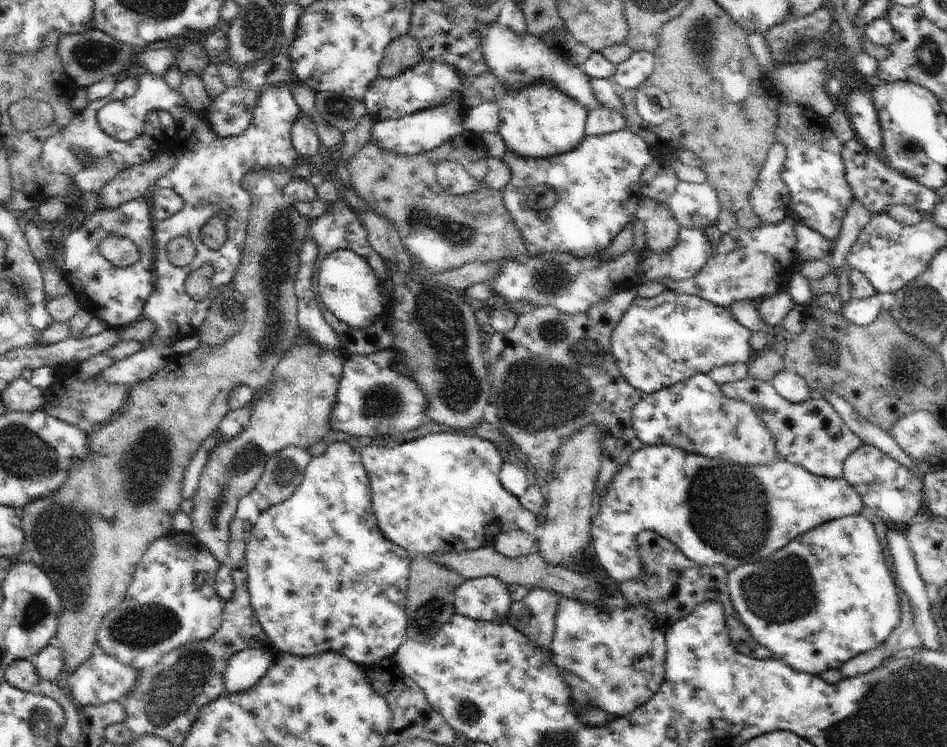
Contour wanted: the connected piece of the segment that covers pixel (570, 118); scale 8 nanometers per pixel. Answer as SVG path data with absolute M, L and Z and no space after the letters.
M538 81L521 89L508 89L498 104L498 134L506 146L521 157L546 158L575 149L586 138L587 106L557 89L550 81Z

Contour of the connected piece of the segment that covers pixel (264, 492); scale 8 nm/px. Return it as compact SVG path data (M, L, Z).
M296 445L284 447L268 459L260 480L250 493L261 514L294 494L312 459L307 449Z

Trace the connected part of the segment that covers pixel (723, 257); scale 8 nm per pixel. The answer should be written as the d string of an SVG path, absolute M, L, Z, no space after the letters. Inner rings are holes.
M789 210L785 219L776 225L761 224L751 231L736 227L721 236L718 249L692 278L667 278L658 282L677 293L698 295L727 309L734 301L762 301L780 291L786 291L794 276L800 275L797 266L802 265L797 262L800 256L795 247L797 240L793 224L797 220L797 215Z

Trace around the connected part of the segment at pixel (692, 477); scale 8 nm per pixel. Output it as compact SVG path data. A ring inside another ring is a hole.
M644 445L618 469L608 485L599 502L598 514L592 516L591 541L600 566L620 585L645 575L635 546L635 538L644 529L667 538L698 565L722 565L731 571L746 563L759 563L805 532L840 517L858 515L862 508L860 495L844 477L816 476L782 458L771 465L742 466L687 453L670 445Z

